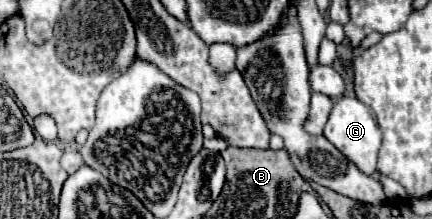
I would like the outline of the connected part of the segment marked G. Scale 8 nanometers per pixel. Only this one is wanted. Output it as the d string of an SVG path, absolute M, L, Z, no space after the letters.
M341 96L327 120L323 136L341 152L345 154L361 172L365 174L375 174L377 172L377 152L381 146L381 130L377 124L377 118L371 108L361 104L357 98L347 98Z

